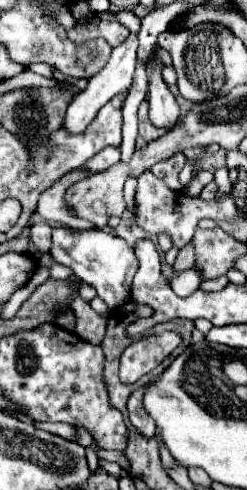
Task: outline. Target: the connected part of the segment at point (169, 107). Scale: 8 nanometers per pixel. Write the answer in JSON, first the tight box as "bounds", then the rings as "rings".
{"bounds":[148,55,180,131],"rings":[[[152,55],[150,63],[156,63],[156,65],[154,65],[154,71],[150,77],[150,91],[148,91],[150,111],[148,111],[148,115],[150,115],[150,121],[154,127],[170,131],[178,123],[180,109],[178,109],[174,95],[162,81],[162,63],[158,61],[156,55]]]}

